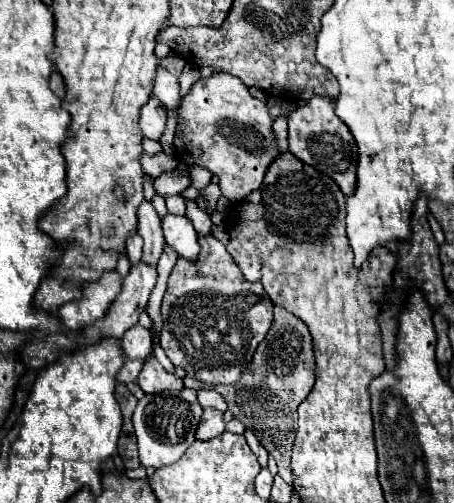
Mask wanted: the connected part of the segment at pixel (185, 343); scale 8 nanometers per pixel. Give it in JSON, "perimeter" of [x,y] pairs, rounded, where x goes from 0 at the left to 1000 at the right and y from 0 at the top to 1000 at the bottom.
{"perimeter":[[[438,465],[438,489],[443,501],[434,517],[394,513],[372,549],[368,581],[355,604],[355,692],[385,728],[399,728],[407,736],[407,748],[416,751],[430,751],[460,767],[518,763],[540,740],[544,724],[557,716],[557,704],[584,672],[588,656],[597,652],[601,600],[579,577],[575,561],[544,561],[535,553],[535,541],[509,517],[509,505],[496,497],[496,485],[474,477],[465,465]]]}

